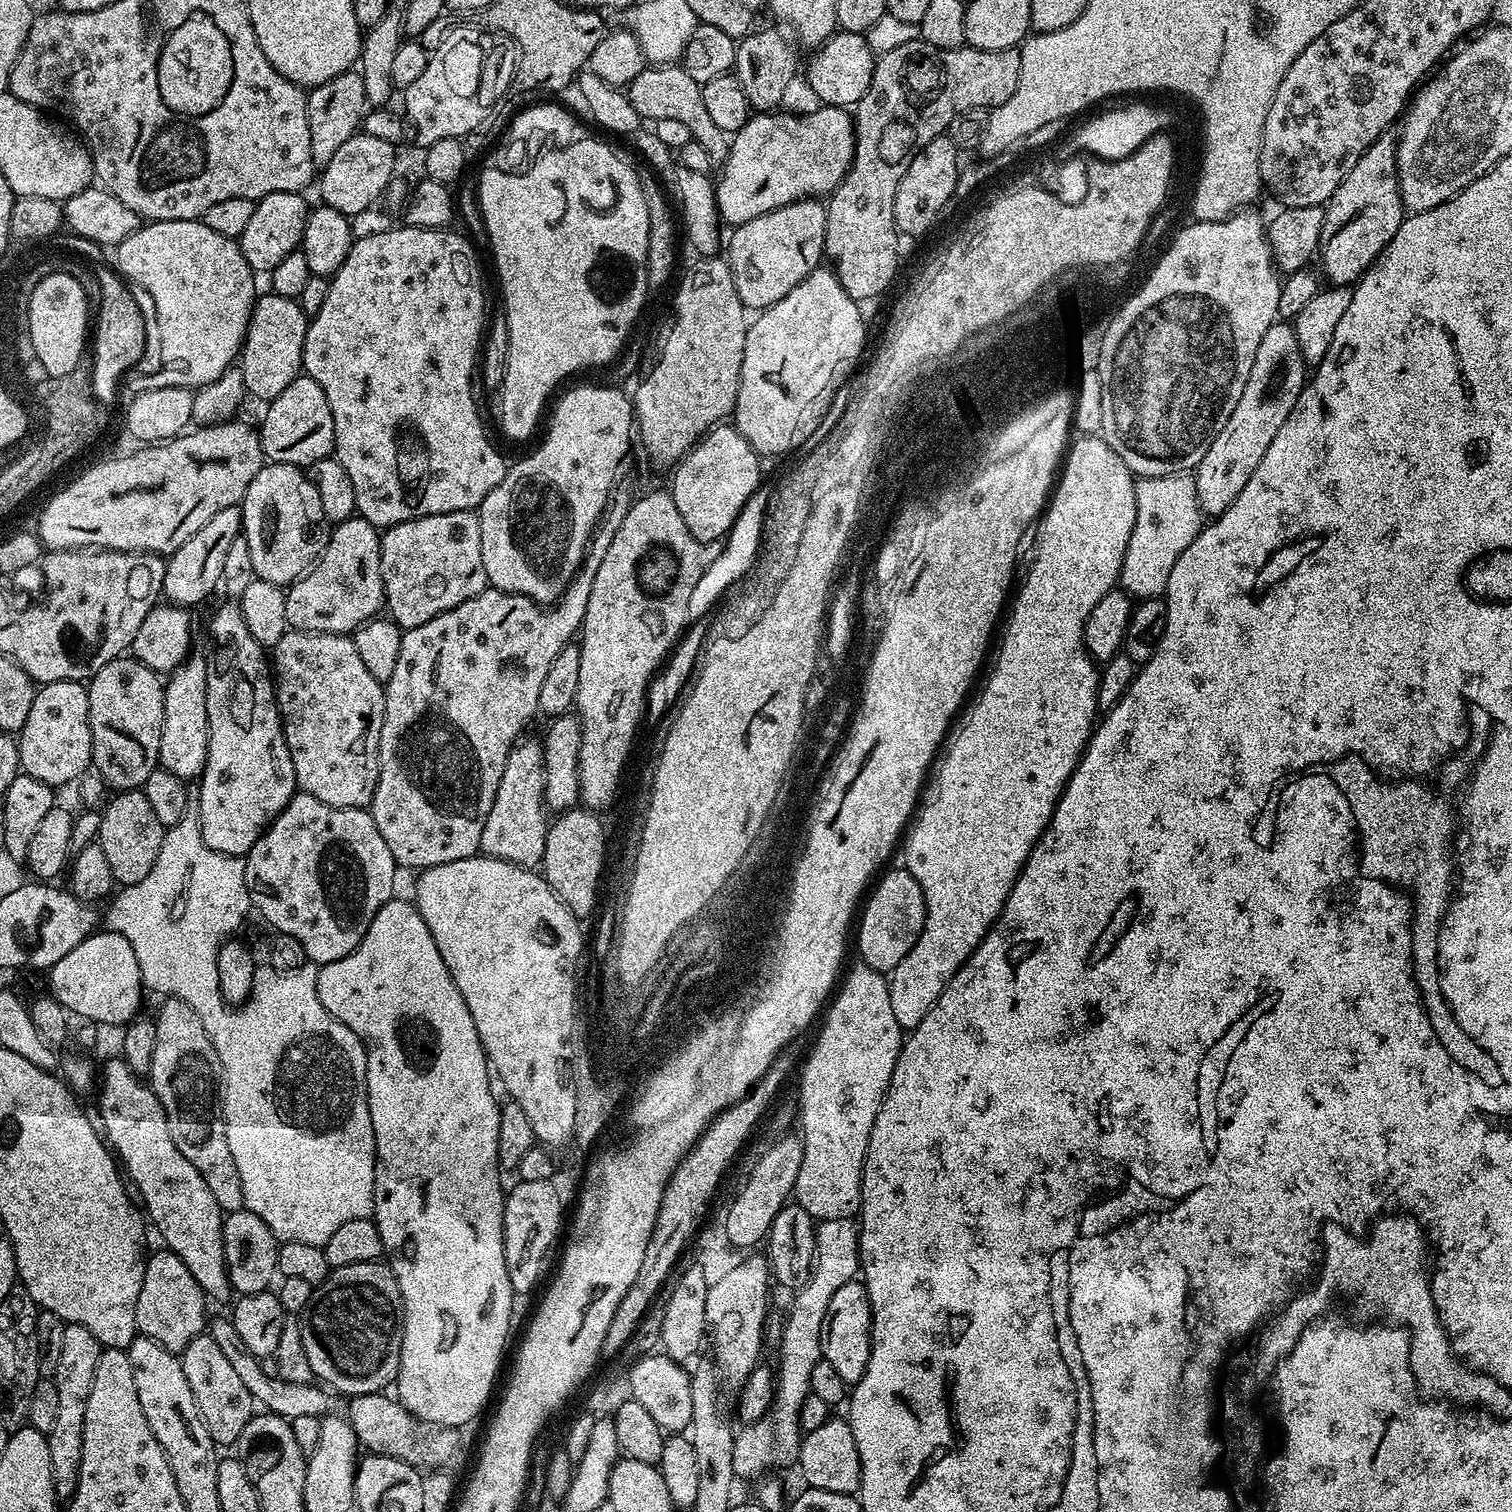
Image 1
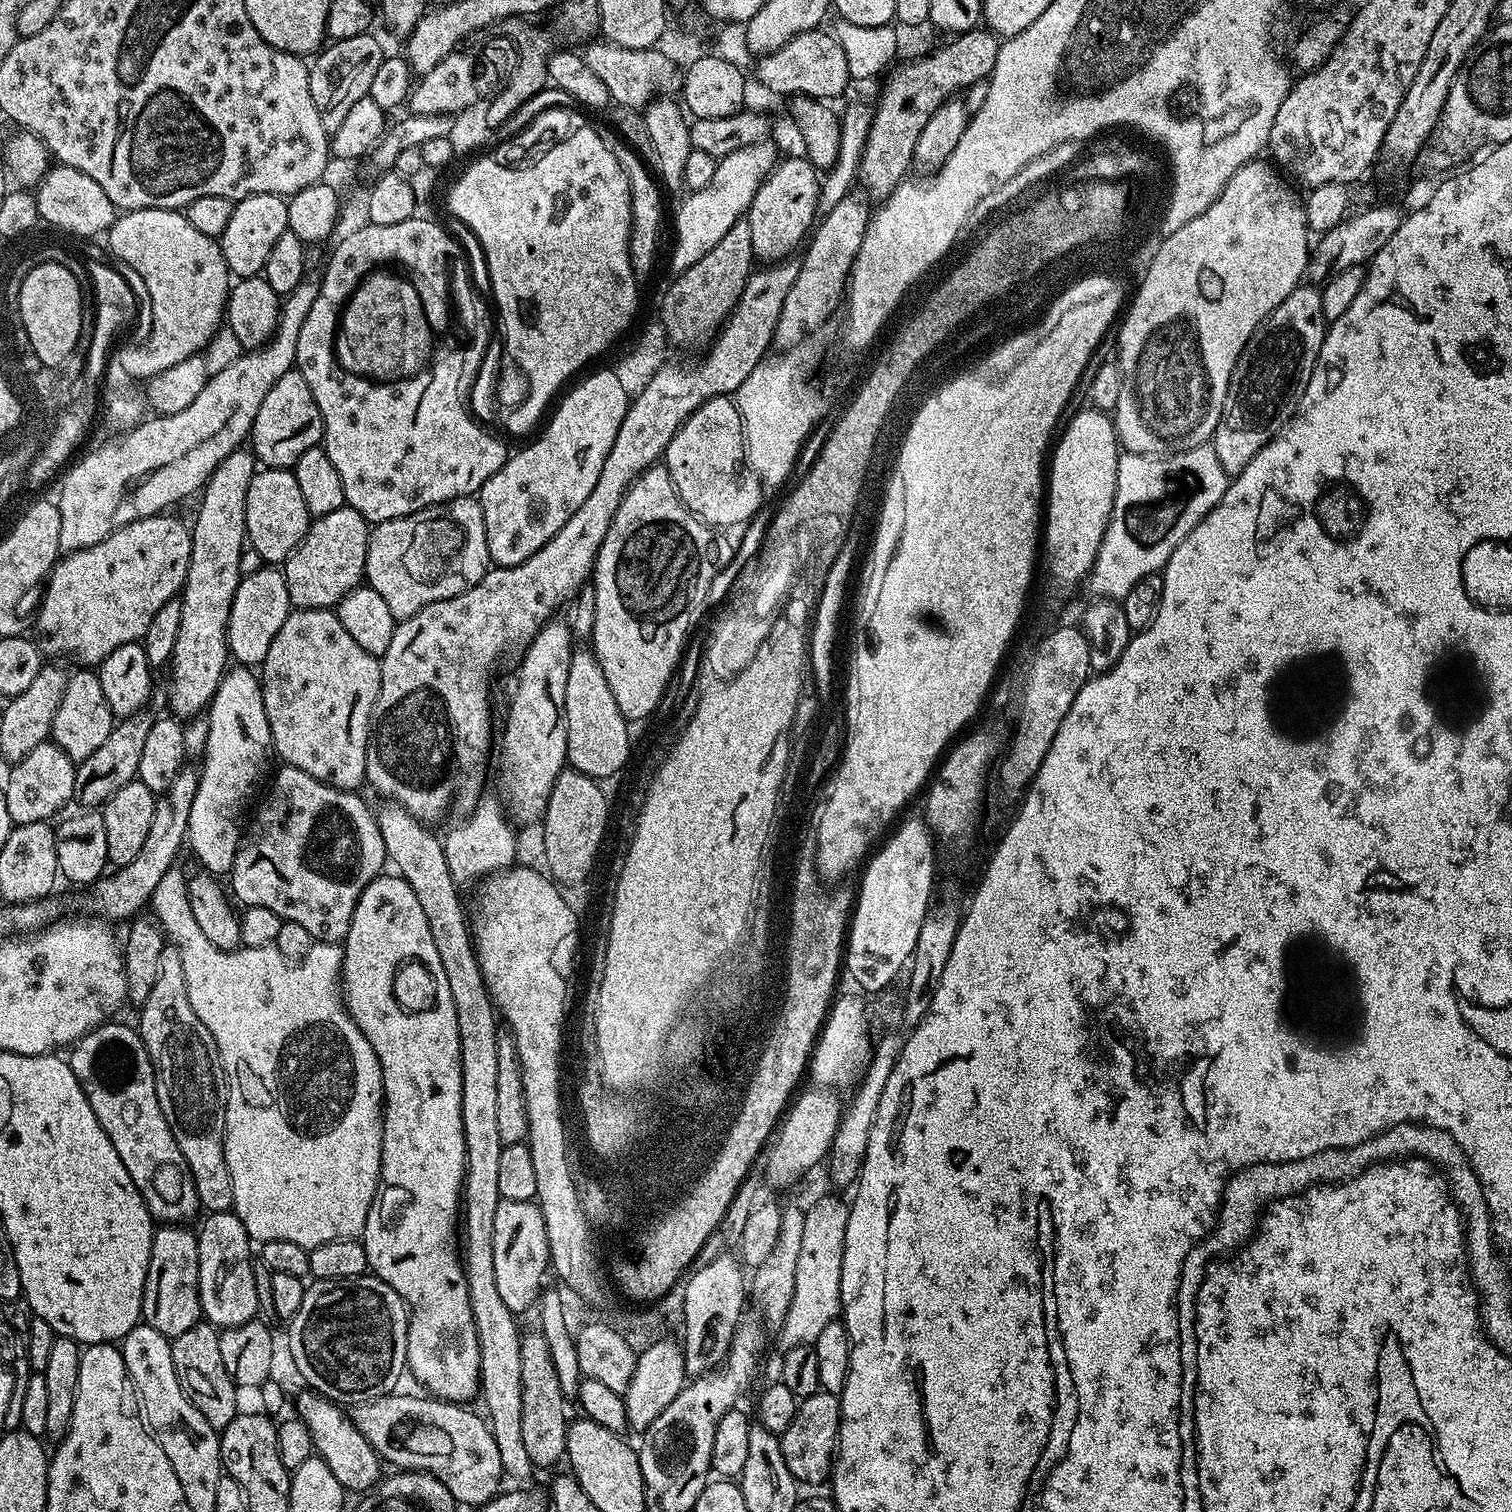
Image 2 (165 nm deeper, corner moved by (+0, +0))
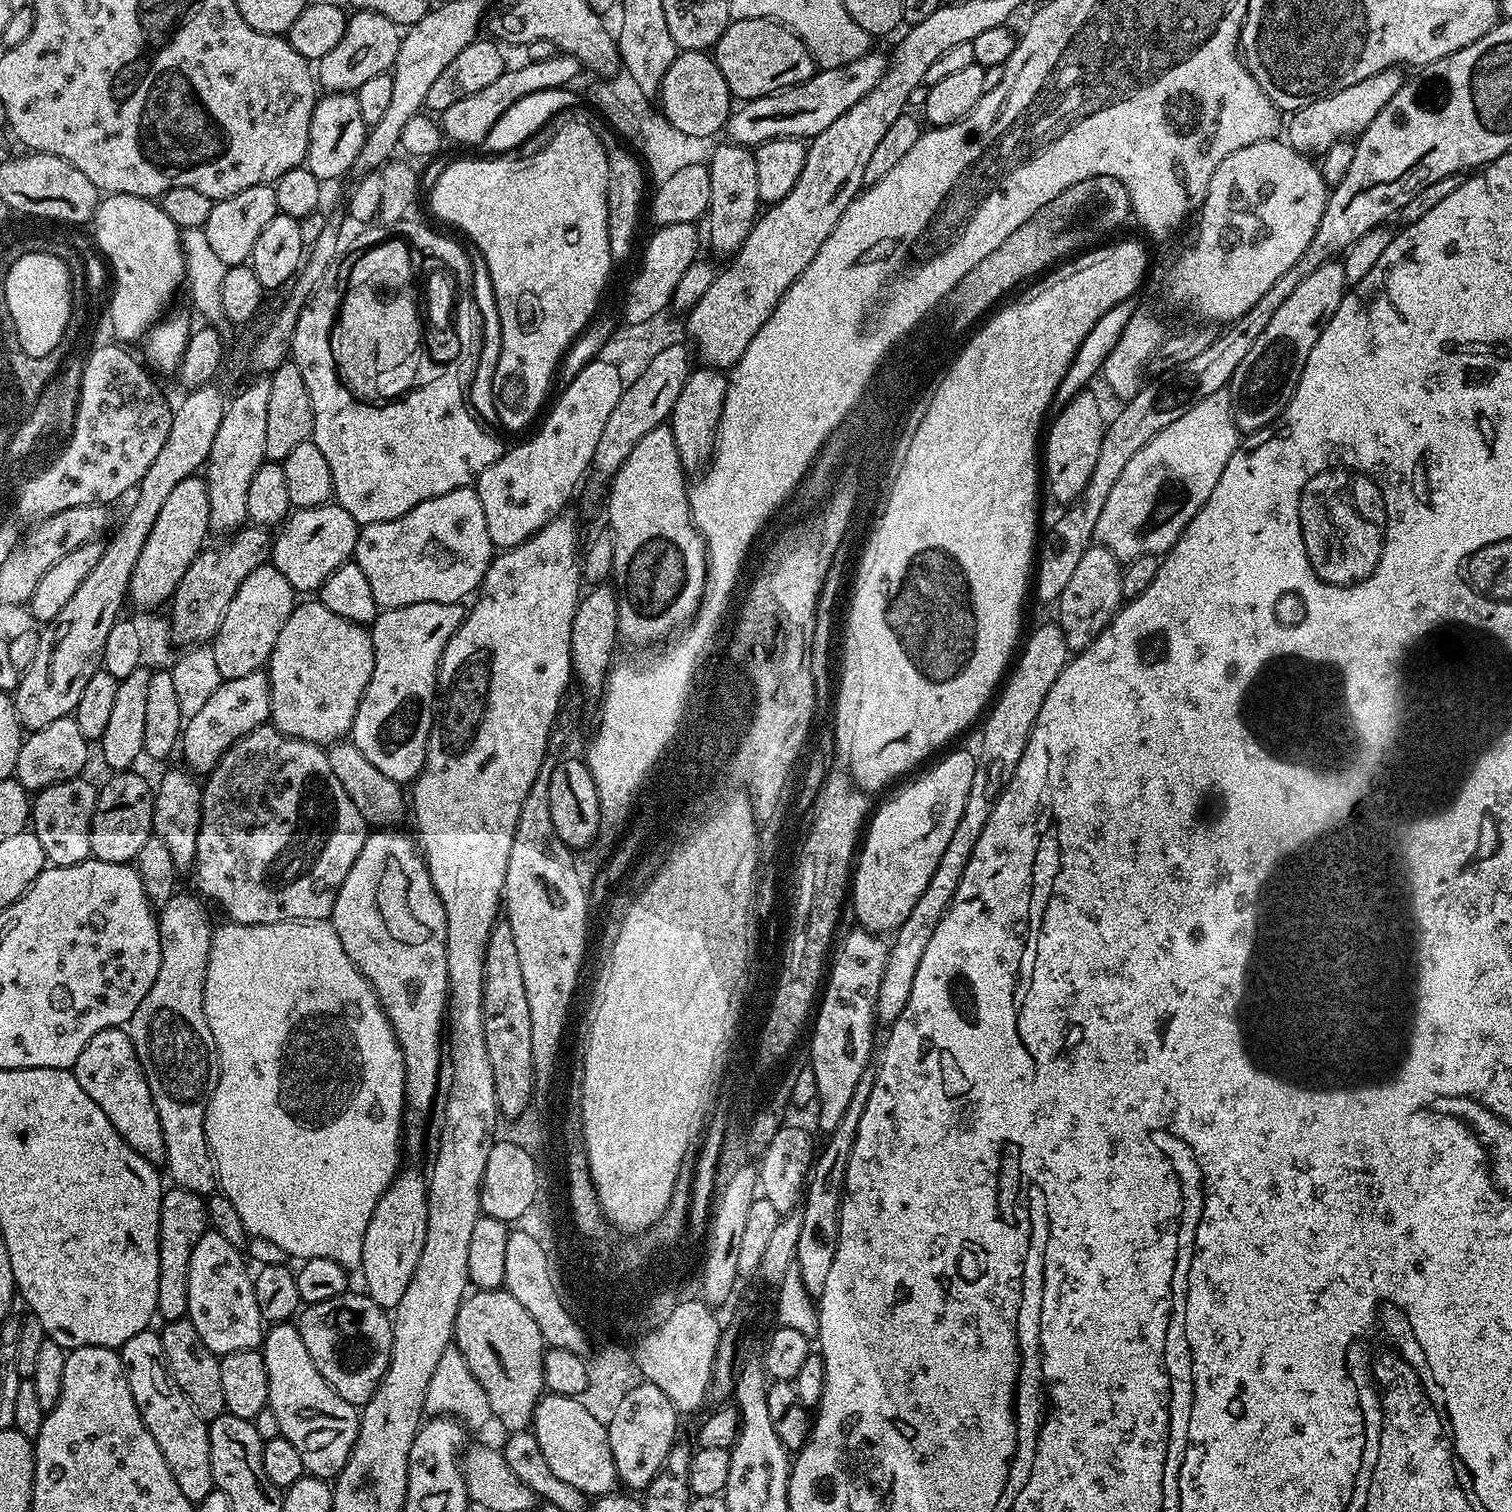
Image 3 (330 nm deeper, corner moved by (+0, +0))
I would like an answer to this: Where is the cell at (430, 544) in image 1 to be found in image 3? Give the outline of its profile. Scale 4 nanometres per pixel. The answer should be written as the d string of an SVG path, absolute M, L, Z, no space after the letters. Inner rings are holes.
M469 486L423 500L414 510L393 520L363 525L354 563L370 581L377 605L385 609L414 602L459 604L463 596L471 597L483 585L493 555L482 502L475 487Z

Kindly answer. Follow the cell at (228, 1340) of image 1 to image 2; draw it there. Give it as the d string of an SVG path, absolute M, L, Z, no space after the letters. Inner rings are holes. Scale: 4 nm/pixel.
M389 1394L379 1396L377 1400L367 1400L355 1405L350 1415L354 1426L370 1442L370 1446L376 1451L381 1461L388 1460L396 1470L407 1470L409 1472L429 1472L438 1482L450 1490L453 1501L457 1505L485 1504L494 1497L499 1496L502 1491L500 1480L505 1479L502 1458L498 1454L498 1442L494 1442L494 1434L488 1426L488 1421L479 1411L471 1412L468 1406L460 1402L449 1402L431 1395L424 1396L400 1396L401 1394Z

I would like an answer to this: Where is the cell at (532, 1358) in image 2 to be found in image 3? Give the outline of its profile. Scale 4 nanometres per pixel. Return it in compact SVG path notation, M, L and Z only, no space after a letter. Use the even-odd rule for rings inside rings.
M507 1290L473 1291L465 1295L456 1315L454 1344L471 1374L485 1390L495 1423L500 1423L508 1434L529 1431L536 1404L546 1392L546 1345L542 1330L538 1330L538 1322L530 1318L530 1310L526 1310L526 1306Z

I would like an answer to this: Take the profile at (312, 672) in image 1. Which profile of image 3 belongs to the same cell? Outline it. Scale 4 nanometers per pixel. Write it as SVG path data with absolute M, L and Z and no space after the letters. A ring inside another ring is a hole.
M308 598L305 604L297 603L293 607L290 618L286 618L286 626L282 626L278 633L278 642L274 642L274 650L270 654L266 665L268 674L268 685L270 686L270 710L272 715L270 723L272 727L277 728L282 734L293 736L299 740L305 740L311 744L321 746L331 746L337 742L343 741L351 733L354 716L358 714L358 704L362 702L362 694L370 682L370 674L374 674L374 646L372 645L372 633L363 624L355 624L346 618L334 614L334 610L326 610L326 606L320 603L319 599Z

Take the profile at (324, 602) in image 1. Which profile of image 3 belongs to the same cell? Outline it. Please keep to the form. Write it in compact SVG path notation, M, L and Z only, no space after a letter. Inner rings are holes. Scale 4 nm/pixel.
M335 502L295 509L279 525L277 532L280 533L275 533L270 563L297 593L315 593L326 582L326 578L334 574L334 570L353 559L360 529L361 525L357 524L354 517L346 514L344 507Z

